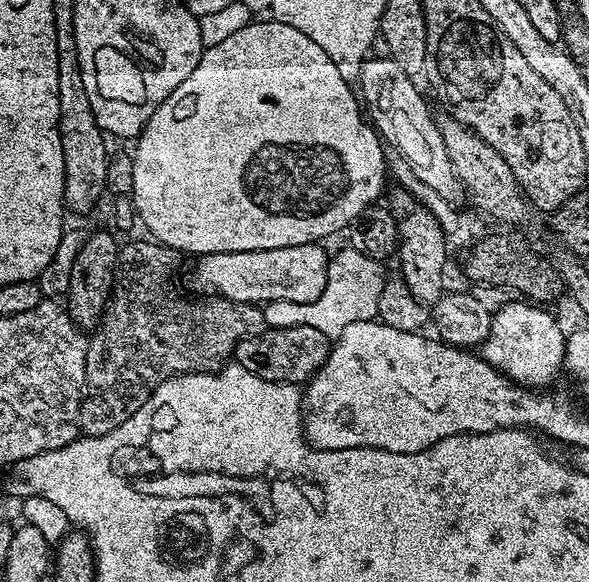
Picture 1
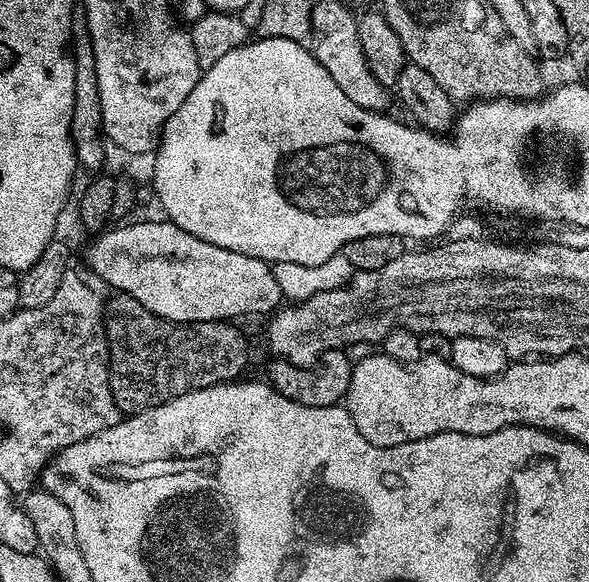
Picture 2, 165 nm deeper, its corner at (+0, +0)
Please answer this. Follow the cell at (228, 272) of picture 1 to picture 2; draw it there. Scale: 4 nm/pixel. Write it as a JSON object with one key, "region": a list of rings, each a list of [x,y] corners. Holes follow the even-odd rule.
{"region":[[[159,218],[160,220],[140,220],[137,224],[124,224],[121,228],[115,226],[109,227],[107,230],[99,233],[95,237],[96,240],[88,248],[88,264],[91,270],[102,280],[106,280],[112,287],[116,288],[119,293],[134,297],[139,304],[146,306],[148,310],[154,314],[158,314],[167,320],[174,322],[182,322],[189,324],[190,322],[198,322],[199,320],[227,320],[231,321],[232,316],[256,316],[259,312],[268,312],[272,314],[281,307],[282,297],[280,295],[280,286],[276,277],[273,265],[267,260],[259,260],[258,258],[250,258],[246,254],[234,254],[234,250],[222,250],[218,246],[210,246],[210,242],[202,242],[202,238],[194,238],[194,234],[186,234],[186,230],[182,230],[177,224],[172,223],[167,218]]]}

